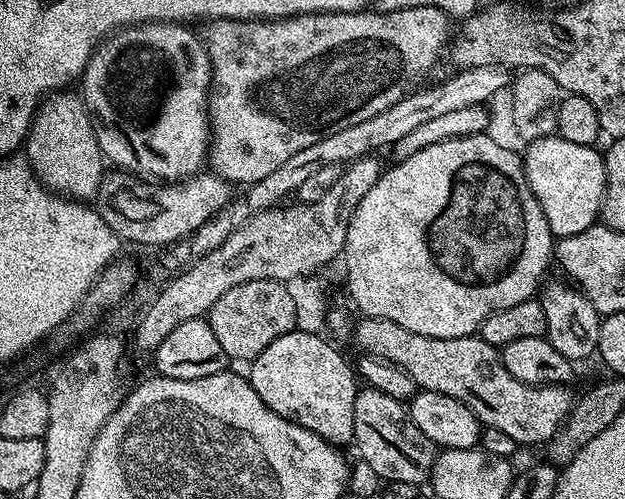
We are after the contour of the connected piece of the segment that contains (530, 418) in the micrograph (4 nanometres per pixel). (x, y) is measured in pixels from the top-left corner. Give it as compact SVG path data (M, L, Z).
M360 317L353 326L355 342L364 355L381 358L401 368L415 381L419 390L441 392L461 400L479 417L483 426L492 426L513 436L520 447L542 447L561 428L573 405L567 386L526 386L517 376L509 376L500 351L484 338L434 338L417 336L393 320Z

